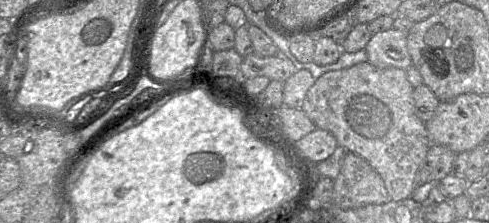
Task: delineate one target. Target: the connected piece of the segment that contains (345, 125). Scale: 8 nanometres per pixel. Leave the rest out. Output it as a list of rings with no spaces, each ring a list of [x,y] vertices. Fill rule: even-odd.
[[[368,61],[361,62],[349,68],[326,72],[316,79],[301,109],[316,128],[334,135],[339,146],[364,158],[383,179],[390,199],[400,201],[411,197],[417,186],[417,171],[432,145],[425,122],[415,115],[413,90],[406,70],[377,68]]]

